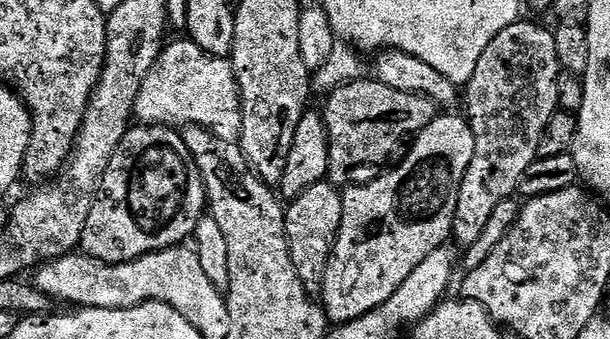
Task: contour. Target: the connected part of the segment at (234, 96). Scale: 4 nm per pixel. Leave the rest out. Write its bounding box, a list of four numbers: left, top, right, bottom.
[135,38,242,144]

